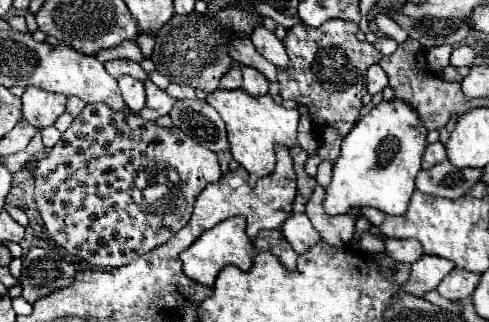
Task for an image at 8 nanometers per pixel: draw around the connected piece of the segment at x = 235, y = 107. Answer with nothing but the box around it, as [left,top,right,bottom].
[206,89,300,177]

